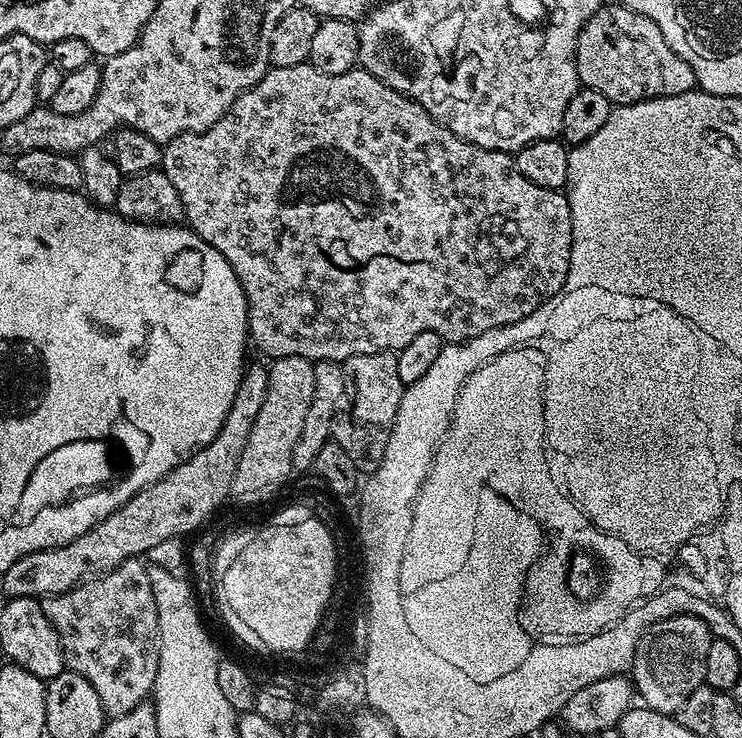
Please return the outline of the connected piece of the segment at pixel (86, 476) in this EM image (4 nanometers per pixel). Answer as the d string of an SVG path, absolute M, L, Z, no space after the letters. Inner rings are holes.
M79 439L46 454L31 471L19 500L17 517L24 522L33 520L46 508L61 506L87 491L103 487L110 479L109 445L102 440Z

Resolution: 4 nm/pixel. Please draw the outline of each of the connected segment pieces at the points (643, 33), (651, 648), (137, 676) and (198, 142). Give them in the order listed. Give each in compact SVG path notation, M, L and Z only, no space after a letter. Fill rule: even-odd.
M618 2L601 3L600 9L580 29L576 69L581 85L598 90L613 106L686 94L697 87L694 70L670 50L666 38L662 38L662 30L646 14L638 14Z
M681 614L650 625L636 643L630 669L630 679L635 691L639 699L640 696L644 699L641 700L643 707L676 714L690 694L704 684L706 654L710 651L713 639L708 624L696 616Z
M139 559L122 562L105 576L95 577L79 584L69 592L57 596L46 596L40 600L46 618L54 626L64 651L67 671L82 674L94 691L98 693L98 702L102 702L105 717L130 714L134 706L145 703L153 695L158 674L158 610L154 602L154 590L150 586L148 568Z
M305 62L298 66L269 67L267 74L250 90L243 92L230 106L230 110L226 110L226 114L222 114L222 118L218 118L218 122L214 122L214 126L201 132L184 132L181 136L175 136L173 140L163 145L162 170L166 174L166 178L170 178L170 182L174 182L174 190L178 190L178 198L184 207L184 220L187 227L198 233L206 242L210 242L210 246L214 246L214 250L218 250L218 254L222 254L222 258L226 258L226 262L230 262L234 274L238 274L238 282L242 284L242 290L248 303L248 339L251 347L265 352L272 360L301 356L313 362L318 360L343 362L358 354L397 353L402 346L408 345L416 335L423 332L438 334L450 344L461 344L463 340L469 340L478 334L486 334L495 328L505 328L507 324L513 324L534 314L534 310L541 308L550 297L564 291L569 281L572 215L567 195L554 188L534 186L534 182L522 178L522 174L518 174L516 169L515 159L509 153L491 152L458 139L447 126L439 124L421 104L406 98L398 90L386 86L381 80L374 78L374 74L370 74L359 66L351 68L346 74L322 74L322 70L318 70L311 62Z

